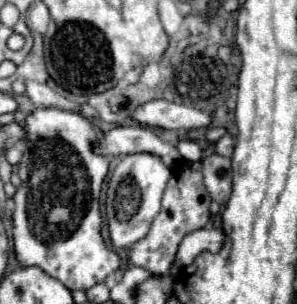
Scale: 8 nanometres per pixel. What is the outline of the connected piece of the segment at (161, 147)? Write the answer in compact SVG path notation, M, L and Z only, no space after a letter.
M115 127L107 135L101 137L99 145L95 147L99 155L131 155L131 153L151 153L161 157L167 167L173 167L181 155L177 147L171 143L161 141L151 129L147 127Z

